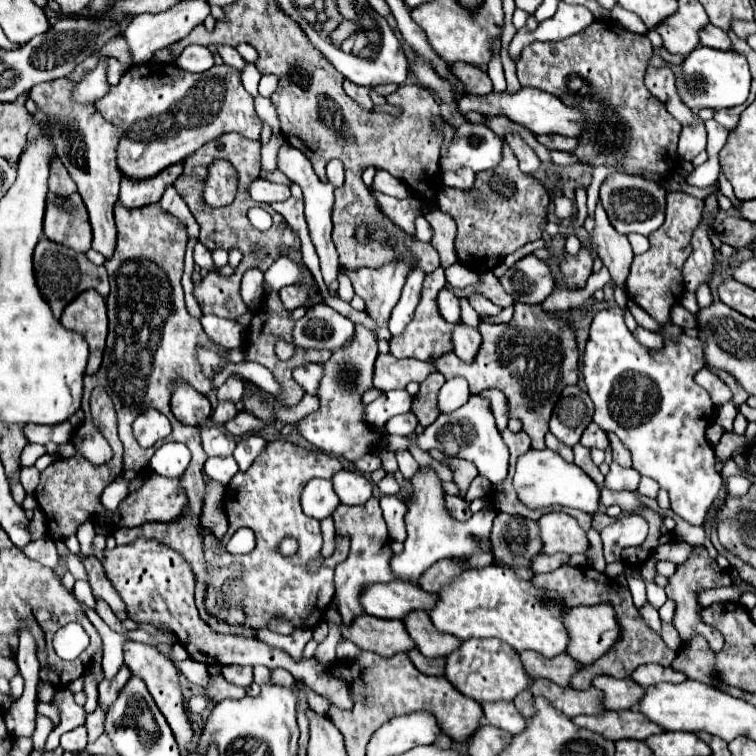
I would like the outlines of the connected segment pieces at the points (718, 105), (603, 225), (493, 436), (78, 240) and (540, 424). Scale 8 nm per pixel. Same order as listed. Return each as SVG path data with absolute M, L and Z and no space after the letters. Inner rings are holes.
M697 47L691 51L683 63L683 71L677 75L677 93L681 101L691 109L725 109L747 101L751 73L747 59L735 51L717 51L711 47Z
M597 203L597 207L595 207L595 227L593 227L593 233L589 233L589 237L591 237L591 241L589 241L591 251L609 269L615 285L625 289L625 281L629 277L629 267L633 261L633 251L631 251L627 237L617 233L611 227L601 203Z
M471 395L465 405L455 409L455 413L441 413L435 423L431 423L425 433L417 437L417 445L425 451L437 449L447 457L461 457L465 461L471 461L477 467L479 475L487 477L491 483L501 483L507 477L509 451L497 431L491 403L483 395Z
M53 193L47 195L43 233L49 241L61 243L79 253L91 249L91 225L79 193L73 193L73 197L67 199L59 199Z
M515 303L517 311L511 323L489 325L483 323L483 345L473 363L463 363L457 355L447 353L435 359L437 371L447 379L461 375L469 381L471 393L485 389L499 389L509 399L509 415L523 421L523 431L531 437L533 449L545 449L545 433L549 431L549 417L559 401L565 385L573 385L579 379L579 349L573 327L541 305ZM511 371L519 371L519 381L513 381Z

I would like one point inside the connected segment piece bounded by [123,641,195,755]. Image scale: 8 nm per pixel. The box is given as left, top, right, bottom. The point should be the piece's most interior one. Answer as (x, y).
(160, 675)

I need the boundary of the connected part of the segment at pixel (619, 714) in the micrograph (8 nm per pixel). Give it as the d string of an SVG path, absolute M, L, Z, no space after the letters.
M607 711L603 715L579 715L573 719L577 727L595 731L607 739L619 741L619 739L647 739L655 733L663 733L661 727L647 721L647 717L641 711Z

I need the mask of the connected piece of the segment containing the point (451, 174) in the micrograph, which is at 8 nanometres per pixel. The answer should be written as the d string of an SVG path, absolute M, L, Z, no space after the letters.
M455 169L443 173L443 183L447 187L459 187L459 189L471 189L473 187L475 173L471 169Z

